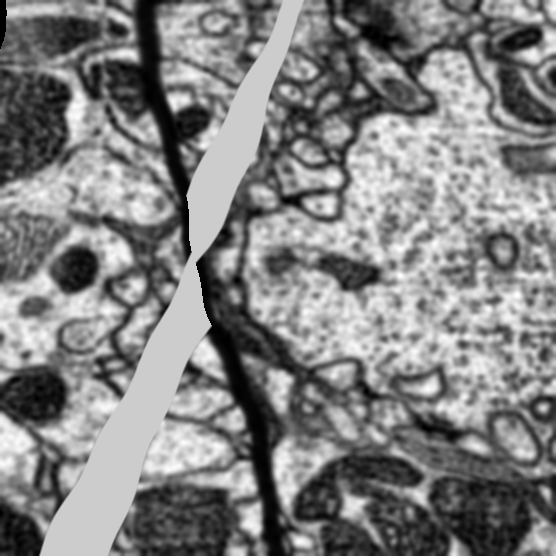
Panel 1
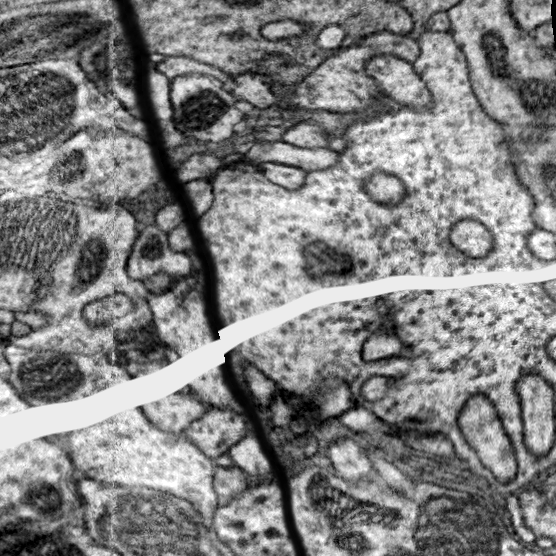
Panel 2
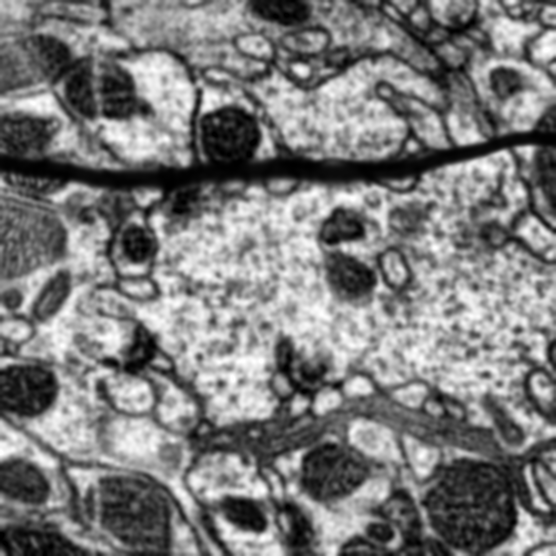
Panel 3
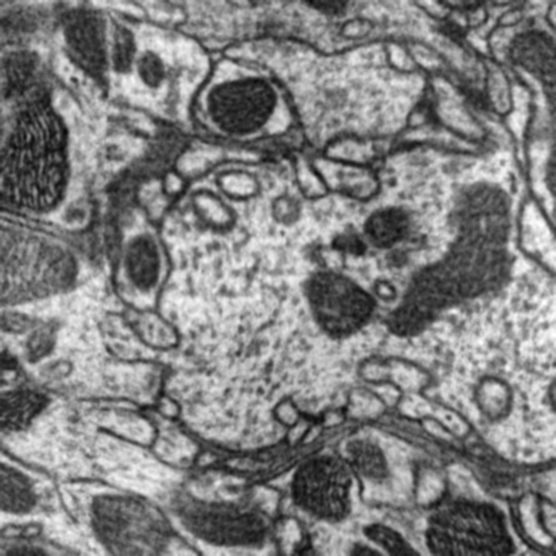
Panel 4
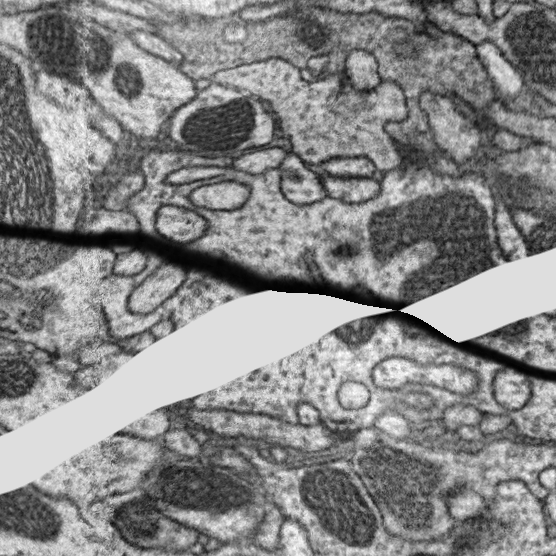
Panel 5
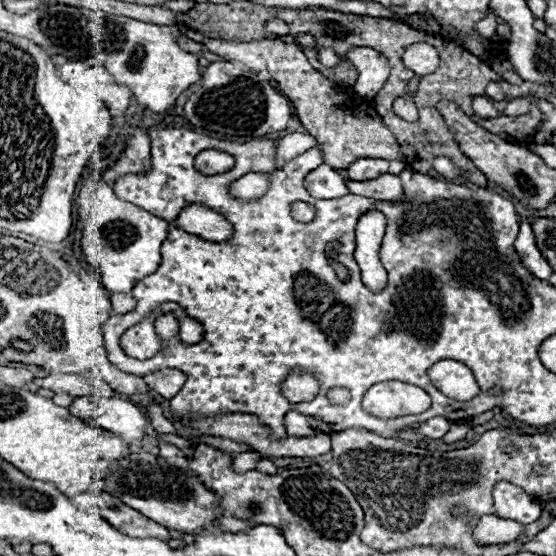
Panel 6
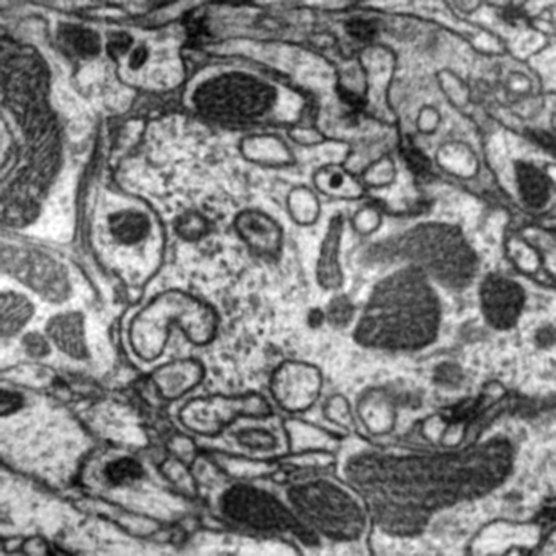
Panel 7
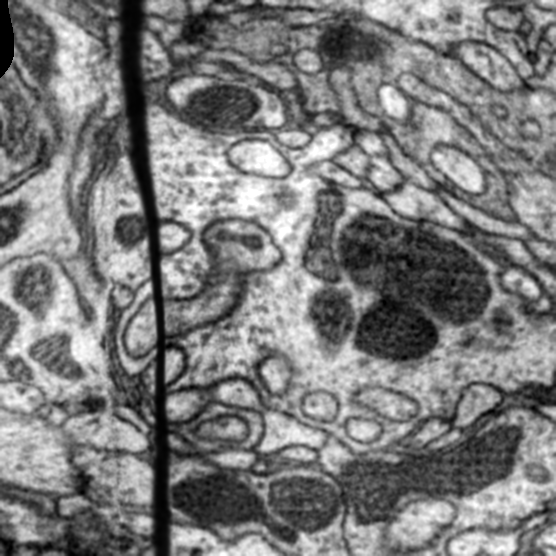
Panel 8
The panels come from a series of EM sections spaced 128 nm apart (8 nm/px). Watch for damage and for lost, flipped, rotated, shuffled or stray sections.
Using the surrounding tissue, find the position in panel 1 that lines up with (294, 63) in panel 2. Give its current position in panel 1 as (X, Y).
(299, 68)

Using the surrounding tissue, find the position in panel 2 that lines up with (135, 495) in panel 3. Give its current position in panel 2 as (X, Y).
(152, 517)

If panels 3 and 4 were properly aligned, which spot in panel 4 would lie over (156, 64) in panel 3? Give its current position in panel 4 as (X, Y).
(167, 44)

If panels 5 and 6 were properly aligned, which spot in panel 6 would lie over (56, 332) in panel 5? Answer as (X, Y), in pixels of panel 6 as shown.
(52, 359)

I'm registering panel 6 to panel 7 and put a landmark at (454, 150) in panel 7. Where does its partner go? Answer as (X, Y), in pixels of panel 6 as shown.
(454, 159)

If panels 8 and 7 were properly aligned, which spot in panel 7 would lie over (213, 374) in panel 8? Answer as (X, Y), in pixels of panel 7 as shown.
(232, 388)

